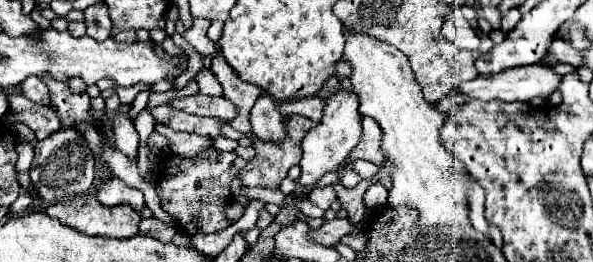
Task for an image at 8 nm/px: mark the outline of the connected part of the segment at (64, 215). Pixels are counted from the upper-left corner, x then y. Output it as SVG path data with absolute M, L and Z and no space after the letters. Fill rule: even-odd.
M97 199L61 201L49 205L45 213L81 233L115 237L115 239L127 239L137 235L137 225L141 221L141 215L135 213L131 205L105 207L99 205Z

